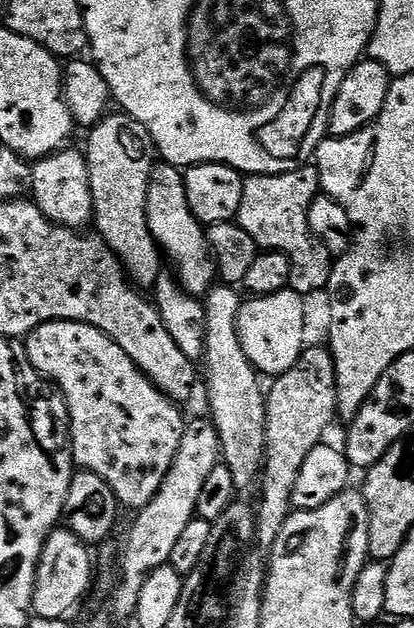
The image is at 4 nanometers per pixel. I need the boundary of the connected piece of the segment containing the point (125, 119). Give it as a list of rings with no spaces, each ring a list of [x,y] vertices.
[[[125,112],[107,113],[106,117],[89,131],[90,139],[84,145],[88,176],[94,201],[93,225],[97,233],[118,257],[127,278],[143,291],[153,291],[164,270],[164,258],[148,228],[146,197],[150,183],[150,169],[156,164],[154,141],[136,119]]]

